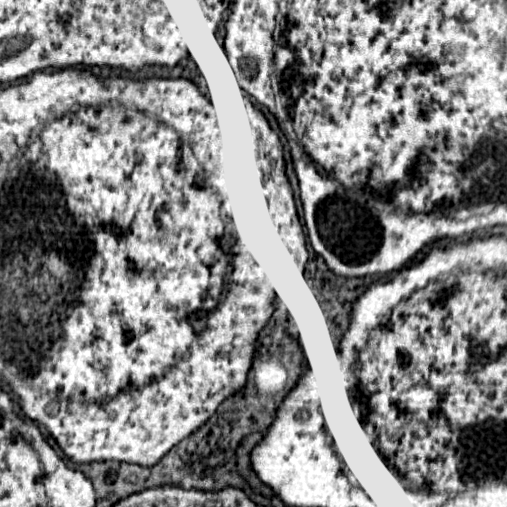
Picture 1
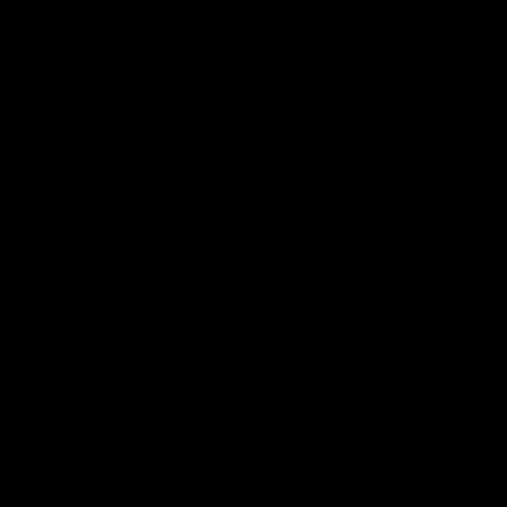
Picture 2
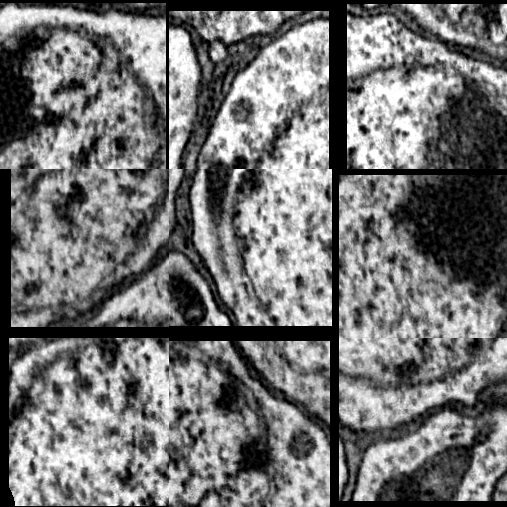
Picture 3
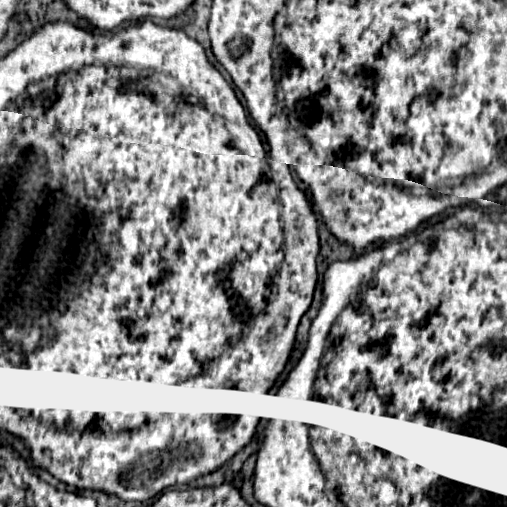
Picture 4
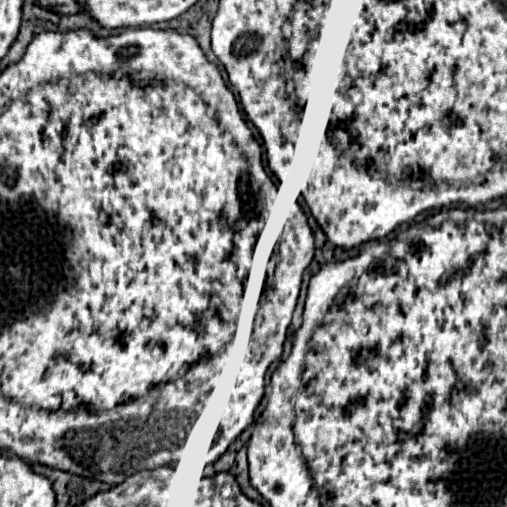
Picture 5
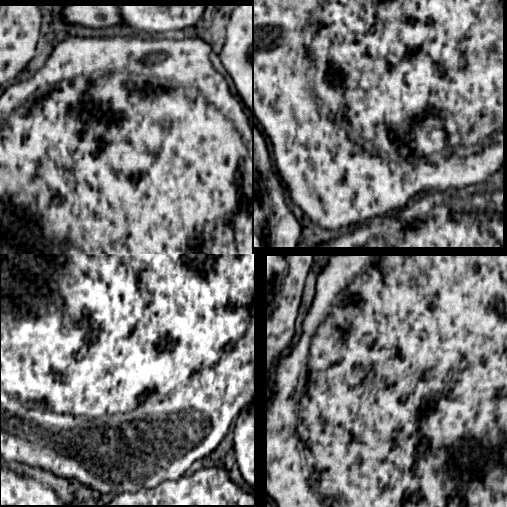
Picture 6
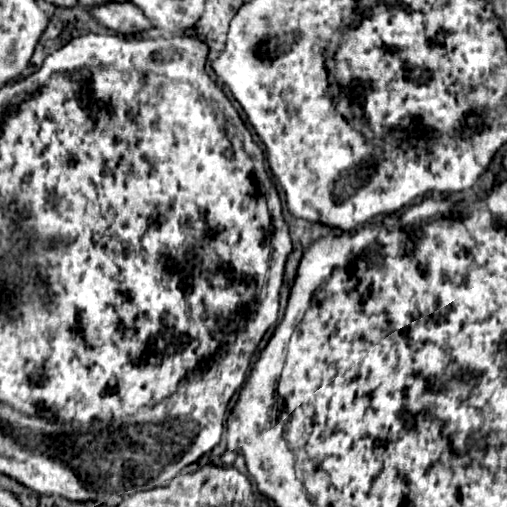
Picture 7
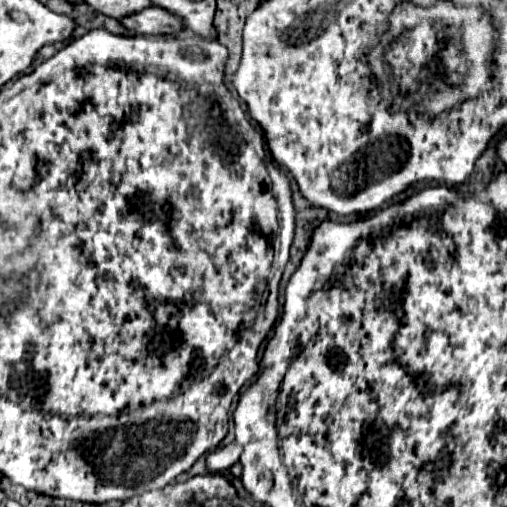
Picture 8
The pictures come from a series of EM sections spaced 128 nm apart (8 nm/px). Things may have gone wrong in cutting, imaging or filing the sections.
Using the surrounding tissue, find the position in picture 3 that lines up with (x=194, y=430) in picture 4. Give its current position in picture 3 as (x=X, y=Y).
(x=272, y=92)

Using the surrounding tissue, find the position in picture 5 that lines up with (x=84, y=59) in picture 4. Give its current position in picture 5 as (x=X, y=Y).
(x=81, y=71)

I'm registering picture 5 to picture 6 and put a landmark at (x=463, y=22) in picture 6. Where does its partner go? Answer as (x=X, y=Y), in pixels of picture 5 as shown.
(x=477, y=32)

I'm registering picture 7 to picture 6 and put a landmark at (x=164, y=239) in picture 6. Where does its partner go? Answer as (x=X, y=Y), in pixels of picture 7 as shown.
(x=159, y=237)

